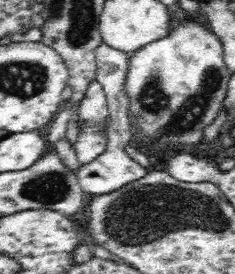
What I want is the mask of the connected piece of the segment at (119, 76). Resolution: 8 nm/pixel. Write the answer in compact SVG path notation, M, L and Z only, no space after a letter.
M104 41L95 49L95 60L97 62L96 79L102 84L108 102L108 141L105 150L108 151L110 155L116 155L120 152L121 155L124 155L125 148L128 143L132 141L130 132L131 124L128 117L128 105L130 105L130 100L128 100L128 94L126 94L126 73L128 73L129 59L130 53L114 49L108 46Z

